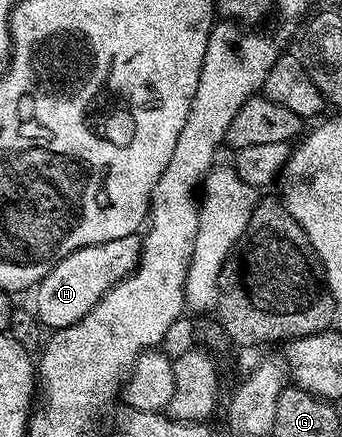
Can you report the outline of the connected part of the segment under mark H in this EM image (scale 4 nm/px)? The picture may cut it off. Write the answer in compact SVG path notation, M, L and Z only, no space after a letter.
M135 233L70 252L70 256L63 258L38 283L34 313L39 318L40 325L57 331L82 320L82 316L86 316L86 312L90 312L90 308L94 308L94 304L104 298L104 294L113 290L139 266L141 245L141 235Z

